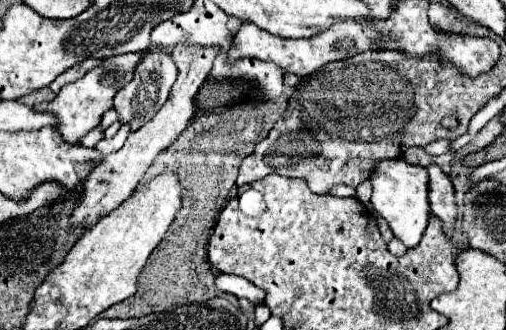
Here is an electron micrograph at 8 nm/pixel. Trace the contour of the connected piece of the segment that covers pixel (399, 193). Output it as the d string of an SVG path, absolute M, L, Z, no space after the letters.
M405 158L379 160L371 172L371 184L373 184L371 204L375 206L377 214L387 220L393 234L407 248L417 246L431 212L427 202L427 170L423 166L407 162Z

